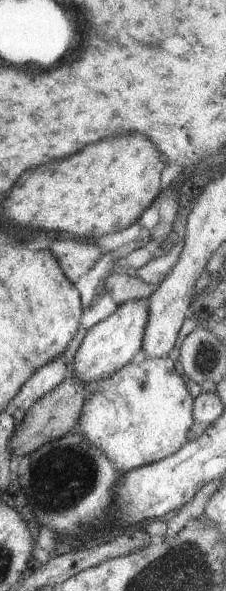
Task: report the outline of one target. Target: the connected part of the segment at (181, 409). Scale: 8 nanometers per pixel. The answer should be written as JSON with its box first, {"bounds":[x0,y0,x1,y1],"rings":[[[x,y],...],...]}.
{"bounds":[75,357,195,472],"rings":[[[138,357],[95,385],[93,393],[83,400],[75,431],[101,450],[118,472],[161,461],[189,441],[190,427],[195,423],[193,398],[170,357]]]}

